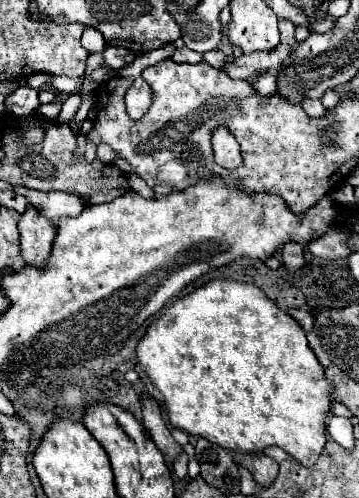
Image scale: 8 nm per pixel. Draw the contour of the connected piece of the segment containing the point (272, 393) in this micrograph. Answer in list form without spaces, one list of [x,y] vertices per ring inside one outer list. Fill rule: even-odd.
[[[213,280],[213,282],[207,282],[205,286],[197,288],[189,296],[175,300],[169,308],[165,308],[161,318],[149,326],[147,334],[143,336],[143,340],[137,346],[137,356],[139,356],[139,364],[145,368],[145,372],[151,376],[151,380],[155,382],[155,386],[161,390],[161,394],[165,398],[169,422],[175,428],[185,430],[187,434],[203,436],[217,446],[223,446],[227,450],[239,450],[239,452],[259,452],[267,446],[279,446],[289,456],[297,458],[303,466],[313,466],[317,462],[321,450],[325,448],[327,414],[331,412],[331,406],[333,406],[333,396],[331,396],[333,384],[327,382],[321,364],[317,362],[313,350],[307,346],[303,328],[287,312],[279,310],[255,284],[245,284],[245,282],[235,282],[235,280]]]

